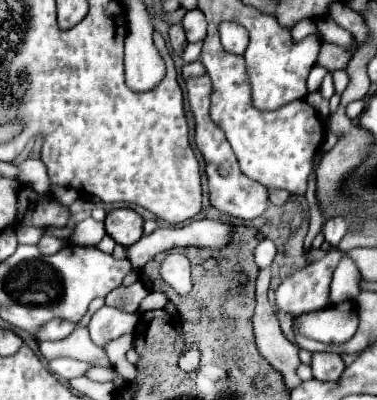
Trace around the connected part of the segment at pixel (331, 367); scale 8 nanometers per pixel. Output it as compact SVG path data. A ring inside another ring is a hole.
M315 353L311 369L313 377L319 381L337 381L345 365L337 353Z

